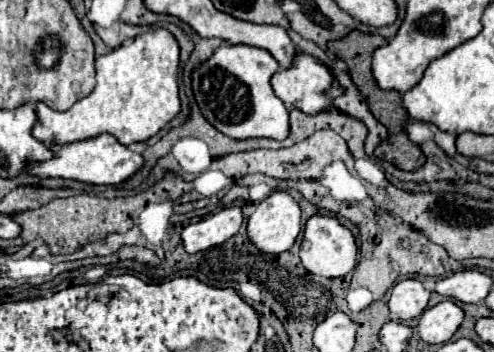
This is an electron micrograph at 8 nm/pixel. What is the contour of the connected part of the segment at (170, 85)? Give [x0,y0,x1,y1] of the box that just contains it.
[32,28,180,144]

